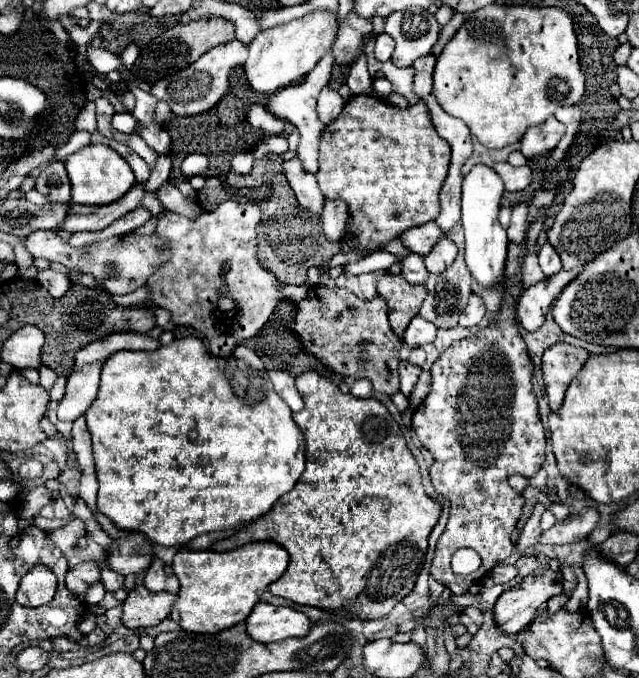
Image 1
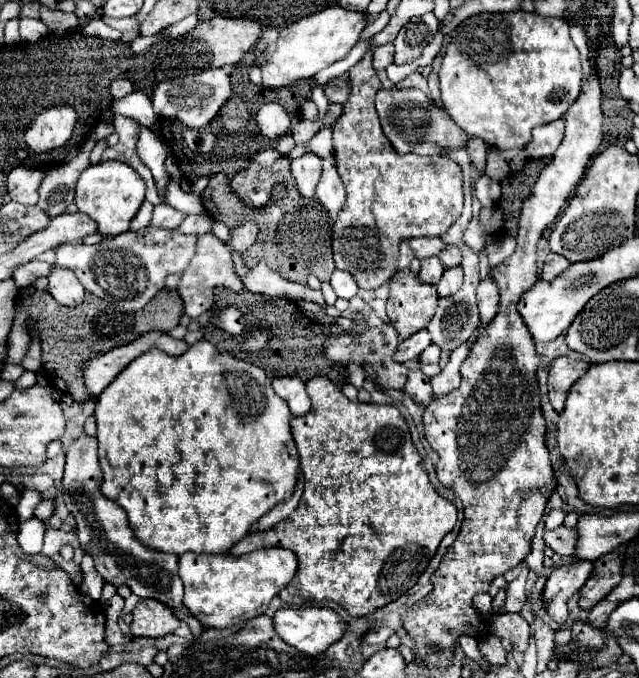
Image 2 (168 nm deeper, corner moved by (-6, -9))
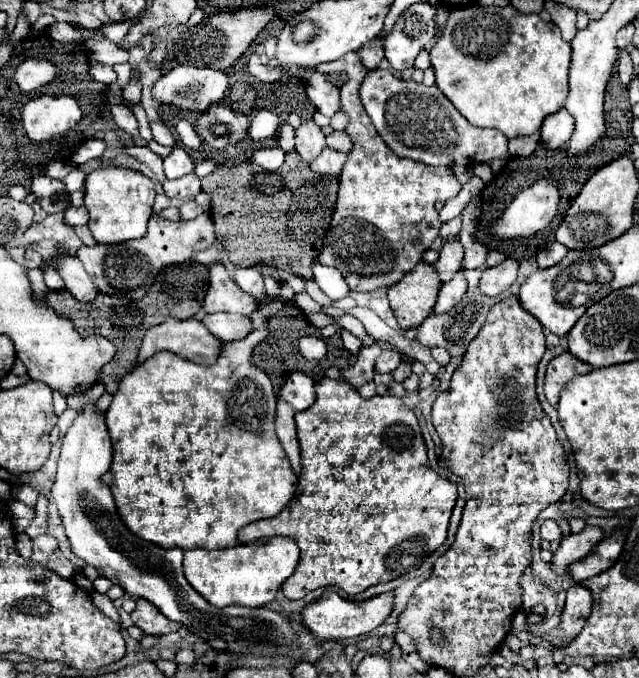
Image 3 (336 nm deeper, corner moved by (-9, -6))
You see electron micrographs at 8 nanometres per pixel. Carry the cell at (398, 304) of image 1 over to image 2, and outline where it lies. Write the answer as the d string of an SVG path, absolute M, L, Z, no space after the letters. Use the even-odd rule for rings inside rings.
M409 269L397 271L389 281L389 287L387 315L397 329L399 339L407 339L409 335L425 329L437 309L439 297L435 287L423 283L417 273Z

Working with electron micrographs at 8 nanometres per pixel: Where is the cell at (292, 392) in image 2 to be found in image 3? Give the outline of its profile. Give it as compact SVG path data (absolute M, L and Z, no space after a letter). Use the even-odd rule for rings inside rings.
M292 372L280 388L280 396L294 410L306 410L314 404L314 382L304 372Z

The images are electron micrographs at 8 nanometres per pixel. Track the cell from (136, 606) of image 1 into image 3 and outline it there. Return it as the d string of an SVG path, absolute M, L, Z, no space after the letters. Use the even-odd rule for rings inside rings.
M144 598L136 600L136 610L132 612L132 622L144 634L150 634L150 636L164 636L164 634L180 630L180 624L176 624L174 620L168 620L156 606L152 606Z

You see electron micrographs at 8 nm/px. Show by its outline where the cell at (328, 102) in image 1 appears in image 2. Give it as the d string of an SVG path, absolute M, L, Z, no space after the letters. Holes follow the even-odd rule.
M331 127L321 129L311 141L307 141L307 145L297 145L299 155L301 153L315 153L317 157L333 157L333 141L331 141Z

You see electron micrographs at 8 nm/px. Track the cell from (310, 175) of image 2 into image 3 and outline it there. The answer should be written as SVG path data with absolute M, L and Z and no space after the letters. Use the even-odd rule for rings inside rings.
M304 120L296 128L296 152L302 156L306 164L312 164L312 160L320 156L324 148L326 148L326 142L320 126L316 126L312 120Z

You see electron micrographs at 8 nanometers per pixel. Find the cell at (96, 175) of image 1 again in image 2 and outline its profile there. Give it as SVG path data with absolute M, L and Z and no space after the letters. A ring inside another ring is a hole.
M103 161L99 165L91 165L87 167L85 173L81 173L77 187L75 187L75 203L79 207L81 213L87 213L91 219L97 221L99 225L99 233L103 237L117 237L125 231L129 231L129 225L133 221L133 217L137 215L141 203L145 201L145 183L143 179L137 175L137 171L133 171L131 167L125 167L125 163L117 163L117 161Z

